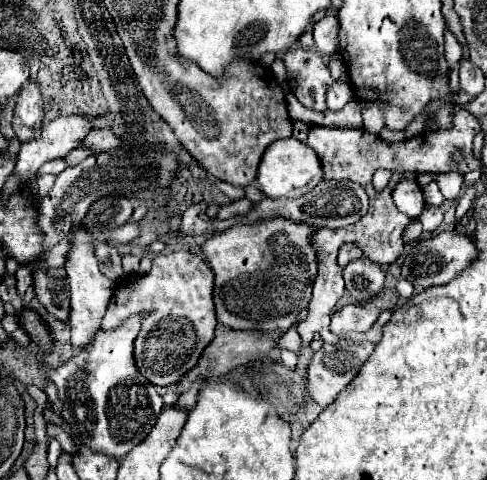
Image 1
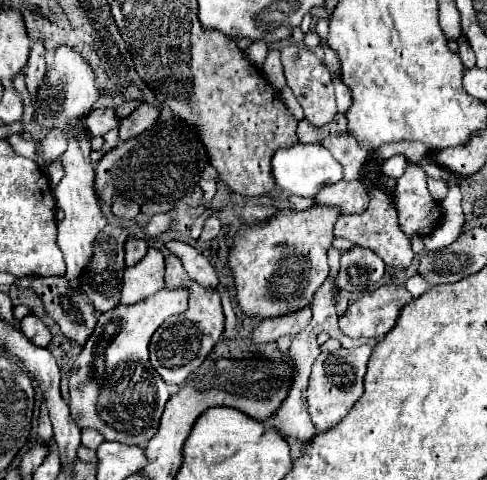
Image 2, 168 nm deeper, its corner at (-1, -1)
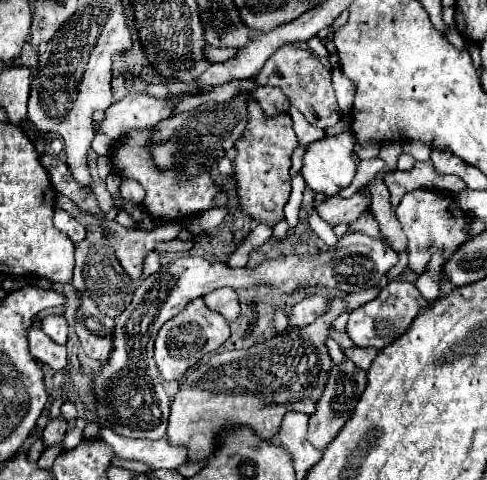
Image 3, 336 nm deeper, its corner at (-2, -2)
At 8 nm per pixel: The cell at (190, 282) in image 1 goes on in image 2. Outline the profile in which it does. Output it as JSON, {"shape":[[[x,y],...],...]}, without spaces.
{"shape":[[[168,254],[166,256],[166,276],[164,276],[166,288],[176,290],[176,288],[188,288],[188,310],[180,316],[168,318],[152,336],[150,340],[150,364],[154,370],[162,376],[166,384],[182,384],[190,372],[194,372],[210,354],[210,350],[216,346],[224,332],[224,314],[220,306],[220,292],[216,288],[204,288],[198,282],[194,282],[178,256]]]}

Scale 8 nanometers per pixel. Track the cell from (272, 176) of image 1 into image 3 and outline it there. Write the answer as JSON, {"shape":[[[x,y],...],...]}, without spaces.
{"shape":[[[347,127],[345,131],[341,131],[339,135],[315,141],[307,147],[307,153],[303,157],[303,177],[307,181],[307,185],[315,191],[315,193],[323,193],[325,197],[333,197],[337,195],[341,189],[349,187],[353,177],[355,177],[355,161],[353,161],[353,147],[355,147],[355,135],[351,131],[351,127]]]}

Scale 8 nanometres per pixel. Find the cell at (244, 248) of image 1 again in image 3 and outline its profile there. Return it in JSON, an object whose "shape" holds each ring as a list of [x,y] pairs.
{"shape":[[[357,191],[349,199],[343,199],[339,195],[325,199],[317,207],[317,213],[329,225],[339,225],[339,223],[349,225],[349,223],[357,221],[363,211],[369,211],[369,205],[371,205],[371,199],[365,193]]]}

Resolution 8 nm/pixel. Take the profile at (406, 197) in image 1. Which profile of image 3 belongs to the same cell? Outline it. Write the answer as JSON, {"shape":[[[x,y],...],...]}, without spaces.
{"shape":[[[427,189],[409,191],[397,207],[397,219],[409,241],[407,243],[409,269],[415,275],[423,275],[427,271],[427,263],[435,255],[433,251],[443,251],[445,261],[447,261],[471,237],[471,229],[469,229],[471,219],[469,219],[469,215],[465,215],[465,211],[459,207],[459,203],[455,199],[451,199],[449,195],[427,191]]]}

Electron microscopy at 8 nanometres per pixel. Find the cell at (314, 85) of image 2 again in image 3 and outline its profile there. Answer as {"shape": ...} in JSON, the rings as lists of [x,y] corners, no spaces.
{"shape":[[[283,45],[277,53],[273,53],[263,69],[253,77],[257,85],[271,85],[279,87],[291,101],[293,107],[297,107],[305,119],[321,129],[333,127],[341,121],[341,109],[335,101],[333,85],[331,85],[331,71],[307,49],[301,49],[297,45]]]}

